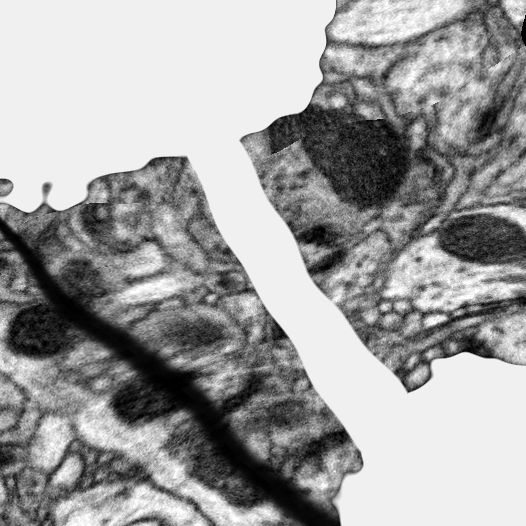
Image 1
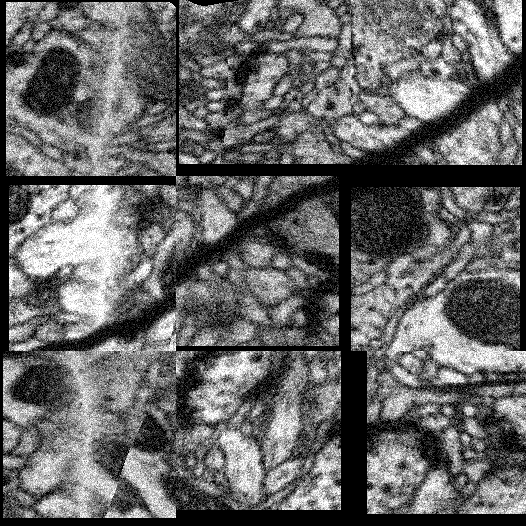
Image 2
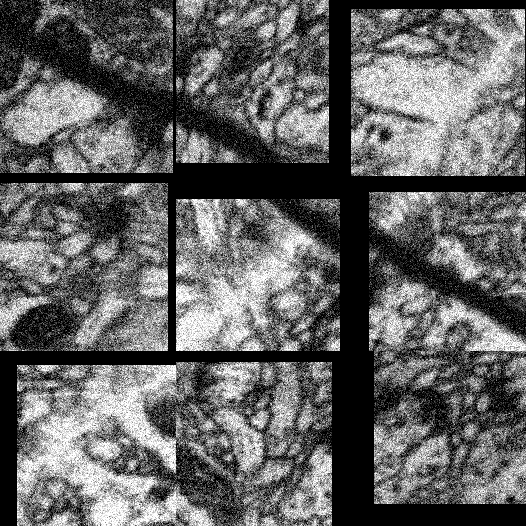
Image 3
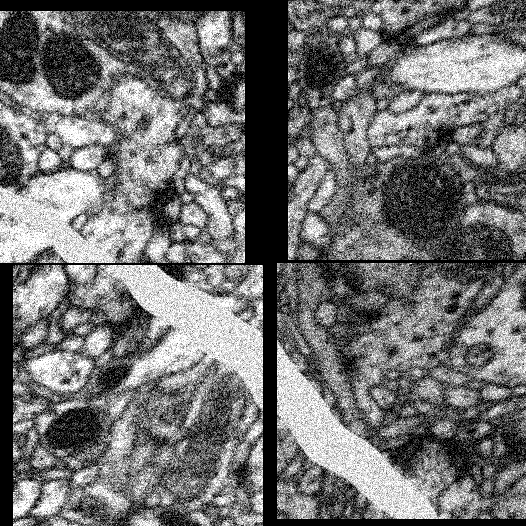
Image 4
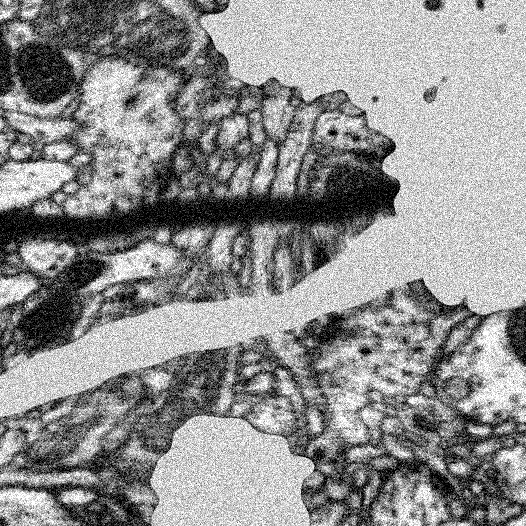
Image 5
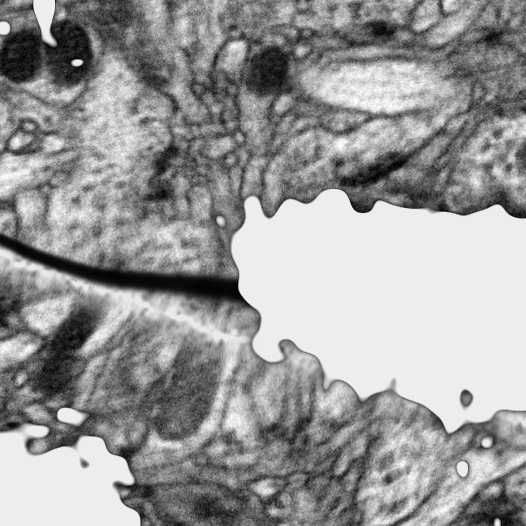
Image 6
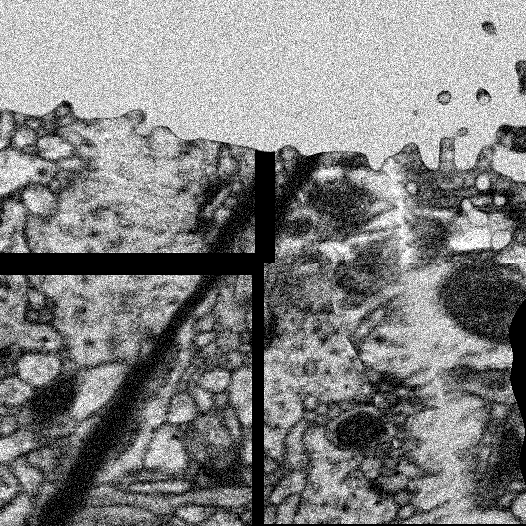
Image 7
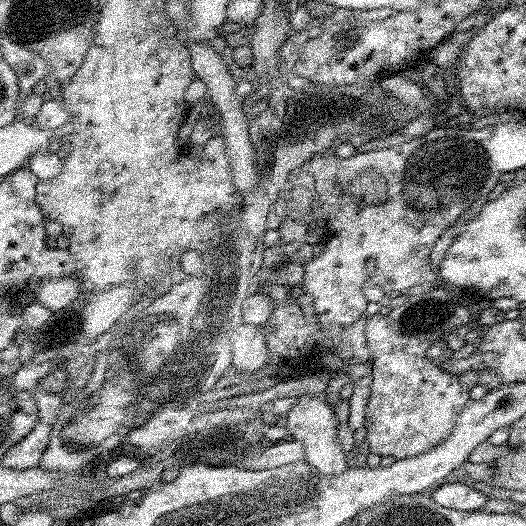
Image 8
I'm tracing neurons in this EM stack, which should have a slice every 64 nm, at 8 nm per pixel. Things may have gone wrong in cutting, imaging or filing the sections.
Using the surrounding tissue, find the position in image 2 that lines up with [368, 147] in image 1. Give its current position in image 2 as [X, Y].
[385, 204]

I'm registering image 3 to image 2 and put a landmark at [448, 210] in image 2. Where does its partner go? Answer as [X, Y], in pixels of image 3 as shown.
[459, 222]

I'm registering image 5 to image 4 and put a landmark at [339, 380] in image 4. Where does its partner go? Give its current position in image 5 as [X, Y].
[318, 393]

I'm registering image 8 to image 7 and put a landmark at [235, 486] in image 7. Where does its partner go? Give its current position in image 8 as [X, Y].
[316, 372]

